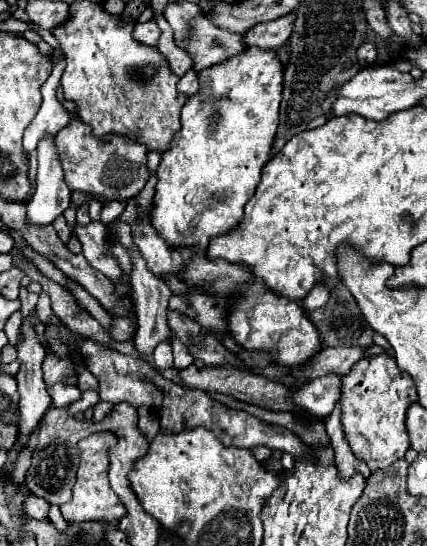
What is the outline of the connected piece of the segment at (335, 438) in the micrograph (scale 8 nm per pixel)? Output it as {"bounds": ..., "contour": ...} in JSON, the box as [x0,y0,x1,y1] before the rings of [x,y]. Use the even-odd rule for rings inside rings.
{"bounds":[324,404,370,480],"contour":[[[338,404],[332,410],[332,414],[326,418],[324,424],[326,424],[326,432],[330,436],[330,446],[334,450],[334,464],[338,468],[338,478],[348,480],[354,474],[362,474],[364,478],[368,478],[370,468],[352,454],[352,450],[344,438],[344,432],[340,426],[340,406]]]}

